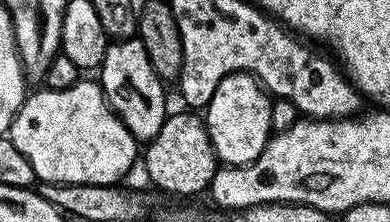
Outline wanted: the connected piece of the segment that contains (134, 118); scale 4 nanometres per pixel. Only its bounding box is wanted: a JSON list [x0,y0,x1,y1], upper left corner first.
[100,36,168,143]

